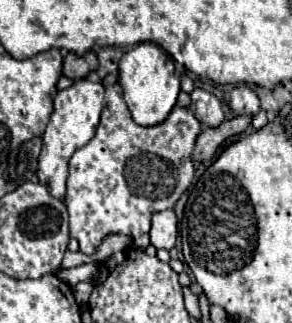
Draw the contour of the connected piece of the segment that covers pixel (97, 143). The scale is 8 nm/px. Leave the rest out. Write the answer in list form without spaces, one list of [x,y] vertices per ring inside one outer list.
[[[119,84],[107,88],[107,104],[101,112],[101,122],[97,126],[95,136],[79,148],[69,160],[69,178],[67,178],[67,198],[65,206],[71,220],[71,238],[79,242],[79,250],[83,254],[95,254],[101,240],[109,234],[127,234],[131,238],[139,238],[149,232],[151,216],[155,212],[171,210],[179,196],[189,188],[195,176],[195,164],[191,158],[195,140],[201,132],[201,122],[189,108],[175,106],[167,120],[155,126],[139,126],[133,122],[127,104],[123,100],[123,92]]]

